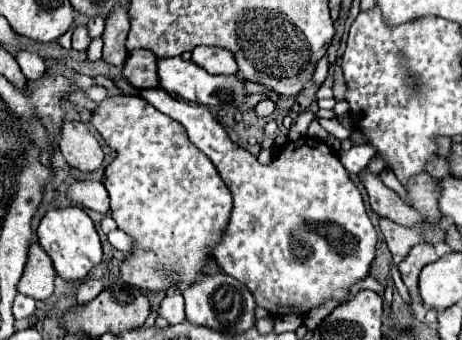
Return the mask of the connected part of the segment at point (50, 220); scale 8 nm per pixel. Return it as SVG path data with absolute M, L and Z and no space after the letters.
M78 206L48 210L36 232L38 232L40 246L52 258L56 272L64 280L82 280L102 260L102 246L100 246L100 238L98 238L98 232L94 228L94 222Z

